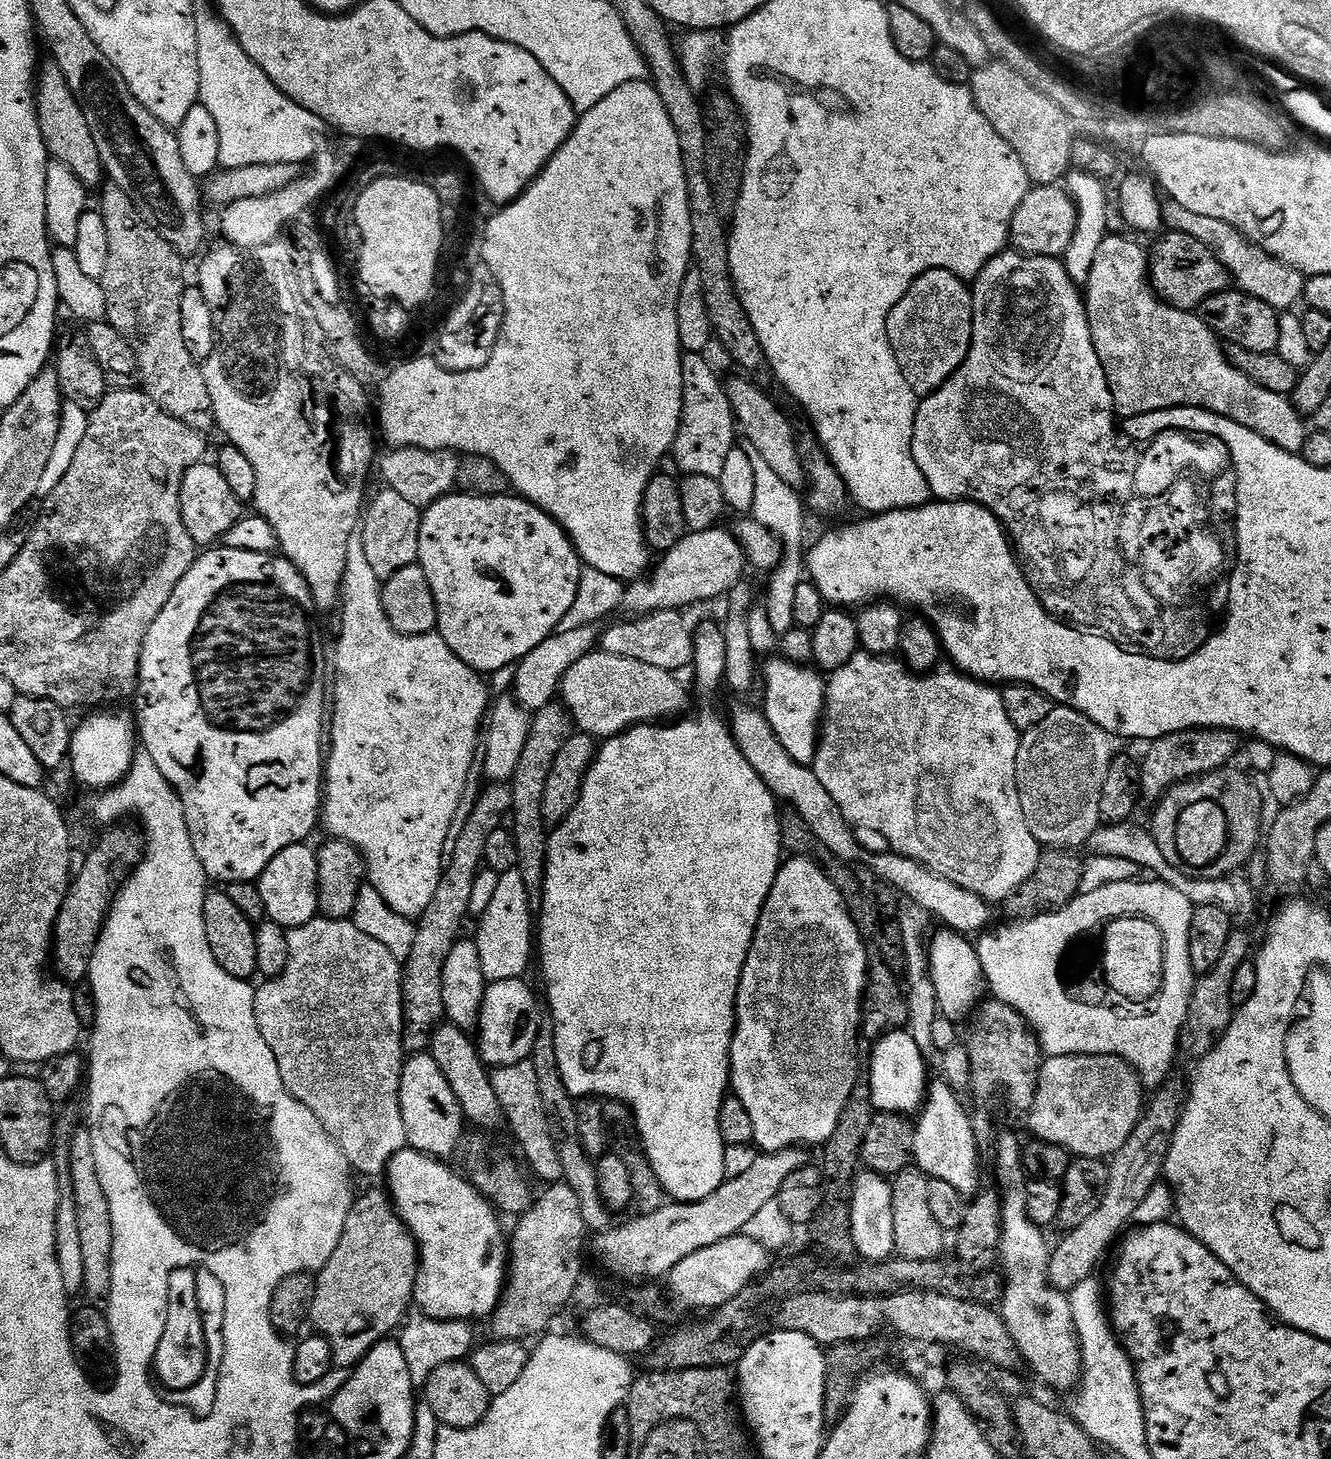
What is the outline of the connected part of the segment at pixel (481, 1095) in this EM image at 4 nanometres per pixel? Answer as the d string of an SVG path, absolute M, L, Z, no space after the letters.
M444 1022L432 1031L430 1054L434 1062L442 1069L446 1082L450 1082L450 1090L454 1090L454 1098L458 1098L458 1106L462 1110L465 1121L475 1129L489 1134L495 1133L495 1128L505 1127L502 1106L494 1095L492 1074L489 1065L480 1056L477 1041L458 1026Z

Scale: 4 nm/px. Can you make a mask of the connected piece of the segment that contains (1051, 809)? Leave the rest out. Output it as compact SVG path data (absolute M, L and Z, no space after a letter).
M1053 707L1050 718L1020 737L1016 785L1030 834L1045 849L1080 850L1101 827L1102 786L1114 755L1113 737L1081 712Z

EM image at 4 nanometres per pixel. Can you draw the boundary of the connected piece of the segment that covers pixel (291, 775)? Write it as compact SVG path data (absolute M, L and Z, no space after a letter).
M223 546L213 547L197 555L196 561L186 570L182 582L168 601L162 606L154 626L144 639L140 655L140 684L136 688L134 723L138 729L138 740L143 751L154 758L158 770L170 782L178 794L186 814L186 826L190 830L190 842L194 842L194 854L202 862L204 873L213 881L222 880L225 885L256 882L266 870L271 860L280 851L295 844L305 843L322 816L322 781L326 763L326 696L320 672L316 669L316 655L320 648L316 645L316 624L312 615L318 609L312 601L308 587L294 565L283 555L270 552L247 552Z

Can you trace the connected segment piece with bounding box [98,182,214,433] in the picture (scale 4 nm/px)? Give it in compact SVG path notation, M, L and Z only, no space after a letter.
M116 184L103 185L99 193L98 211L102 214L102 222L106 222L106 230L110 234L110 262L106 262L106 274L102 274L100 285L106 294L106 319L123 336L130 337L136 349L136 370L142 390L166 414L186 422L194 430L207 433L213 427L212 403L210 390L206 390L206 378L203 367L186 350L186 342L182 338L182 294L186 287L184 281L185 257L180 256L158 234L155 228L148 225L142 214L134 206L134 202Z

